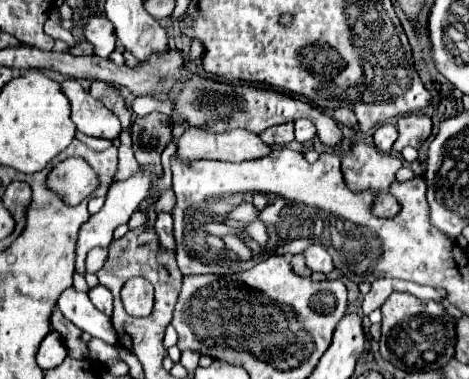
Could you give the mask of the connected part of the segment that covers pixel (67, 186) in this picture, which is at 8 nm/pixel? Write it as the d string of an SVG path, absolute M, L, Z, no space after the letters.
M71 157L58 163L48 177L48 187L60 193L64 201L68 201L68 205L78 205L80 201L84 201L98 185L98 175L80 157Z

